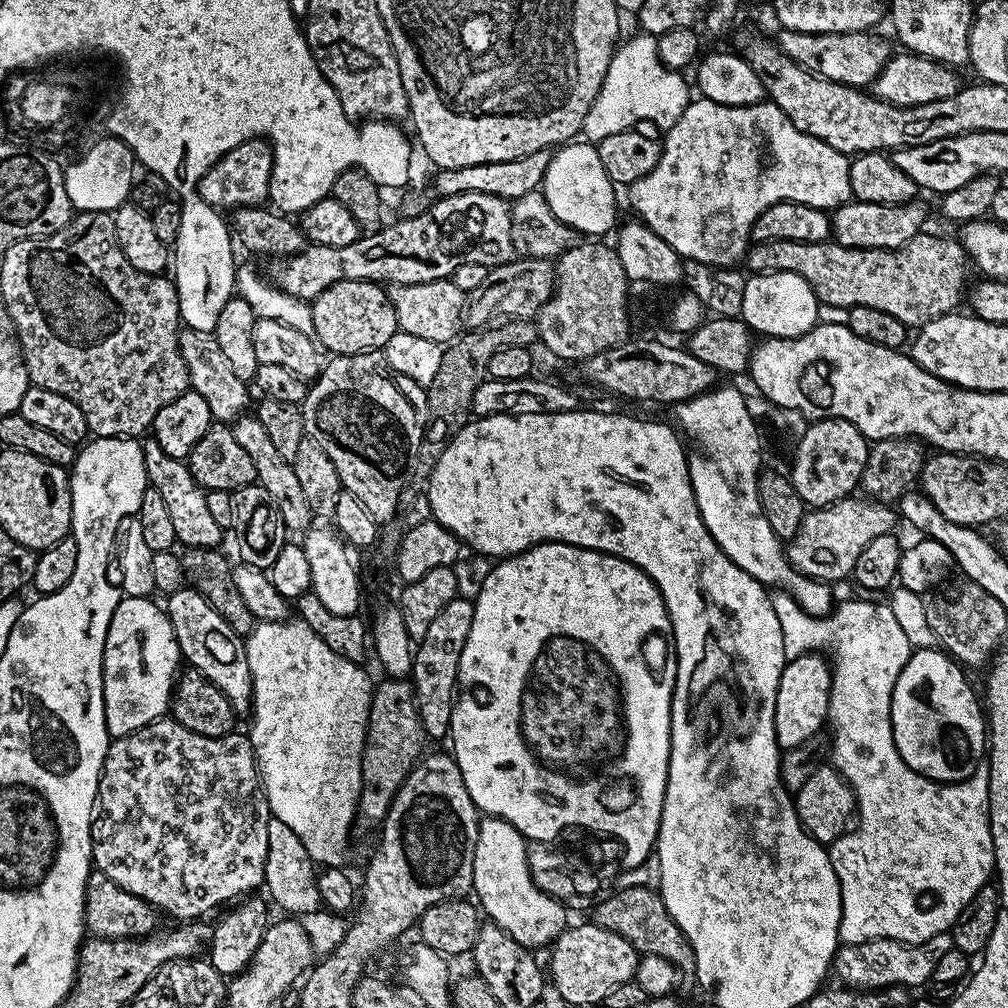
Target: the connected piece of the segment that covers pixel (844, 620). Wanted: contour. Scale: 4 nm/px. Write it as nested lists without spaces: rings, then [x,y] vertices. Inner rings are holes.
[[[776,594],[772,596],[772,605],[774,606],[774,614],[778,614],[778,626],[782,626],[782,646],[784,647],[785,657],[791,658],[794,656],[807,656],[809,654],[815,653],[817,650],[824,650],[820,648],[828,648],[827,655],[830,657],[830,667],[832,670],[832,685],[830,686],[830,702],[828,703],[828,718],[827,723],[832,724],[832,740],[830,736],[830,764],[831,767],[834,767],[839,770],[844,776],[844,780],[852,787],[852,793],[856,795],[856,810],[855,815],[858,819],[855,821],[854,827],[845,832],[844,835],[838,837],[834,843],[828,848],[828,857],[830,862],[834,866],[834,874],[838,878],[840,883],[840,893],[842,894],[842,918],[840,919],[840,939],[844,944],[861,944],[862,942],[870,942],[871,940],[896,940],[899,944],[921,944],[926,942],[930,938],[934,938],[938,934],[943,932],[948,932],[951,929],[952,925],[955,924],[958,914],[962,914],[962,910],[966,906],[966,902],[970,902],[970,898],[974,898],[974,894],[978,894],[978,890],[982,890],[989,883],[988,875],[991,877],[993,875],[994,869],[996,867],[996,855],[994,854],[994,842],[992,841],[992,831],[990,830],[990,814],[988,813],[988,803],[990,802],[990,770],[988,769],[987,763],[982,762],[974,770],[972,776],[967,776],[964,780],[957,780],[955,782],[937,782],[926,778],[922,774],[918,774],[910,766],[906,766],[906,762],[902,758],[902,754],[898,754],[898,746],[894,742],[894,730],[892,729],[892,695],[894,694],[894,686],[898,682],[898,674],[902,674],[902,670],[906,666],[906,662],[911,658],[914,651],[914,643],[908,637],[908,632],[904,629],[904,624],[902,621],[896,617],[896,612],[888,604],[875,604],[875,599],[864,598],[868,600],[848,600],[845,604],[837,603],[835,605],[834,611],[827,616],[818,616],[814,617],[811,614],[807,613],[806,610],[798,606],[798,602],[794,602],[794,598],[787,594]],[[923,896],[937,896],[940,899],[940,904],[928,904],[923,908],[920,905],[920,899]]]

